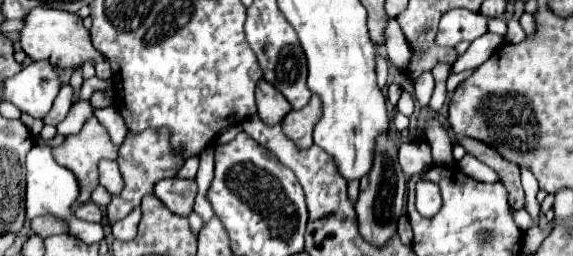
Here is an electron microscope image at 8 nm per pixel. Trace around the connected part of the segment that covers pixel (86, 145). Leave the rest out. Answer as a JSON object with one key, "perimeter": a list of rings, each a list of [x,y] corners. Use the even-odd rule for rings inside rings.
{"perimeter":[[[96,117],[86,119],[78,135],[68,135],[60,147],[54,147],[54,159],[80,177],[78,203],[90,201],[90,193],[98,185],[98,161],[116,157],[118,147]]]}

